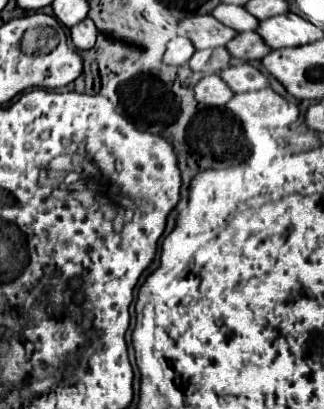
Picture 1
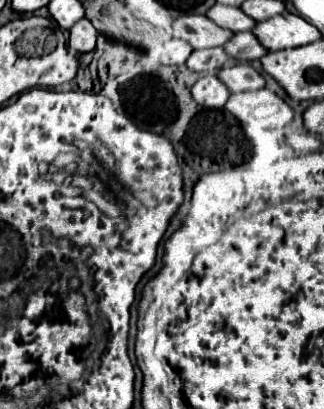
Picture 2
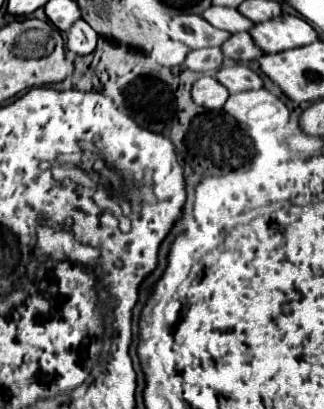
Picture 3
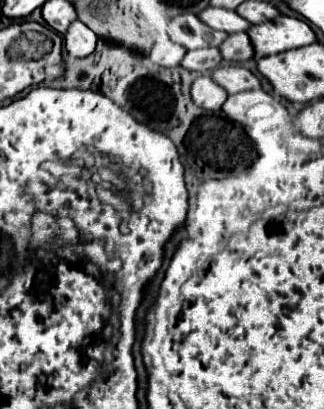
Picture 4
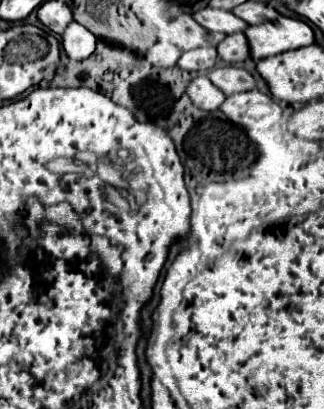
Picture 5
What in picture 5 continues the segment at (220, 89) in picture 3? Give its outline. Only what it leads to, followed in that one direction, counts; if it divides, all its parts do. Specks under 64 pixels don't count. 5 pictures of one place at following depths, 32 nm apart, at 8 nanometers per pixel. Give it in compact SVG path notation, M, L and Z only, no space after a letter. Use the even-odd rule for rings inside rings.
M196 76L188 84L188 98L192 104L196 104L202 110L218 110L220 104L224 102L224 94L206 78L206 76Z

